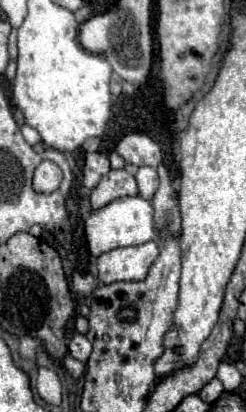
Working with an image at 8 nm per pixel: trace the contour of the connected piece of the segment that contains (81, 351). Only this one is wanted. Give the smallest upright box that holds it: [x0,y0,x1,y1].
[68,334,92,362]

